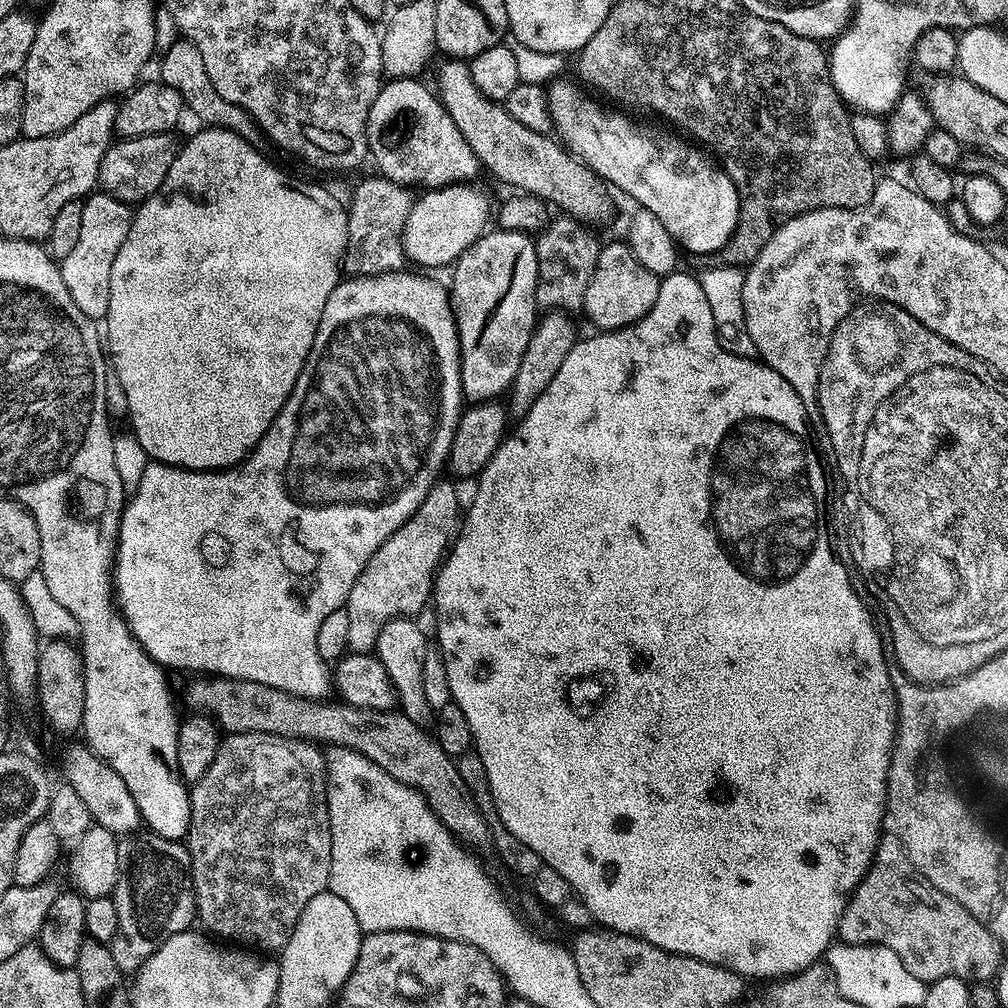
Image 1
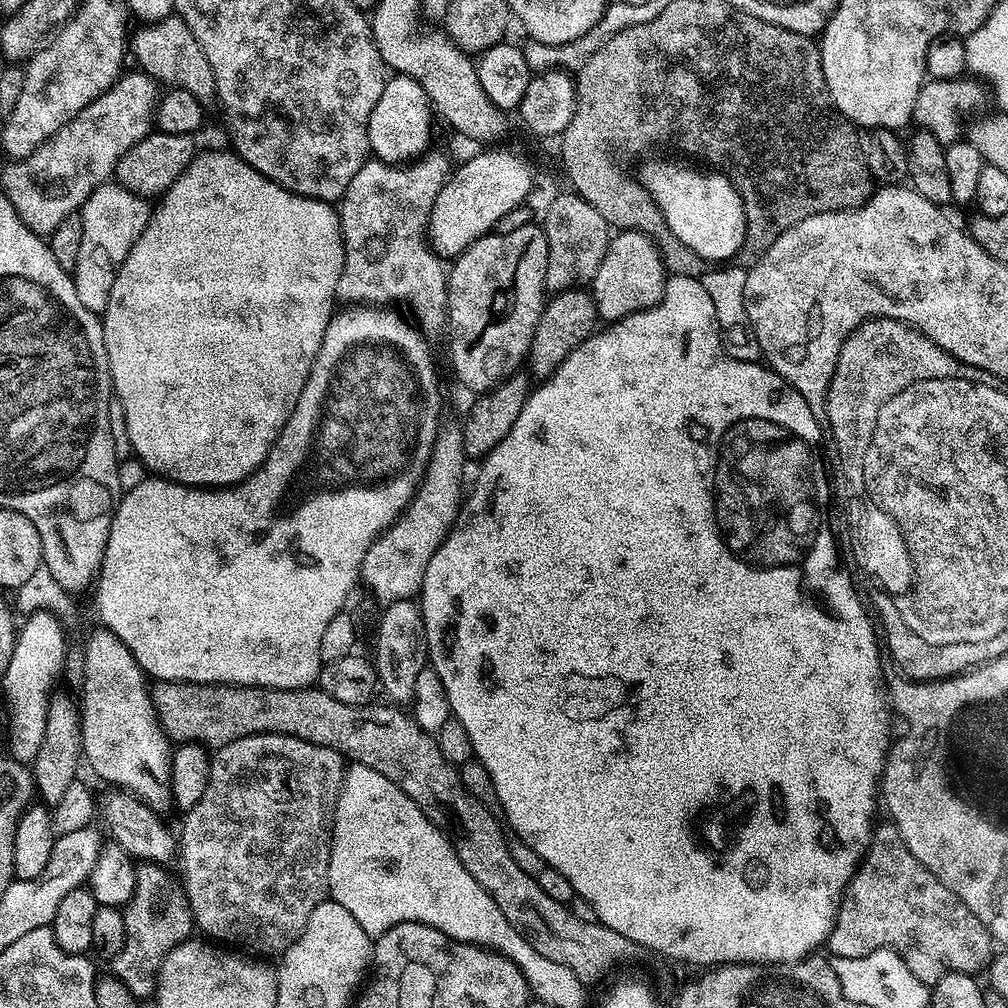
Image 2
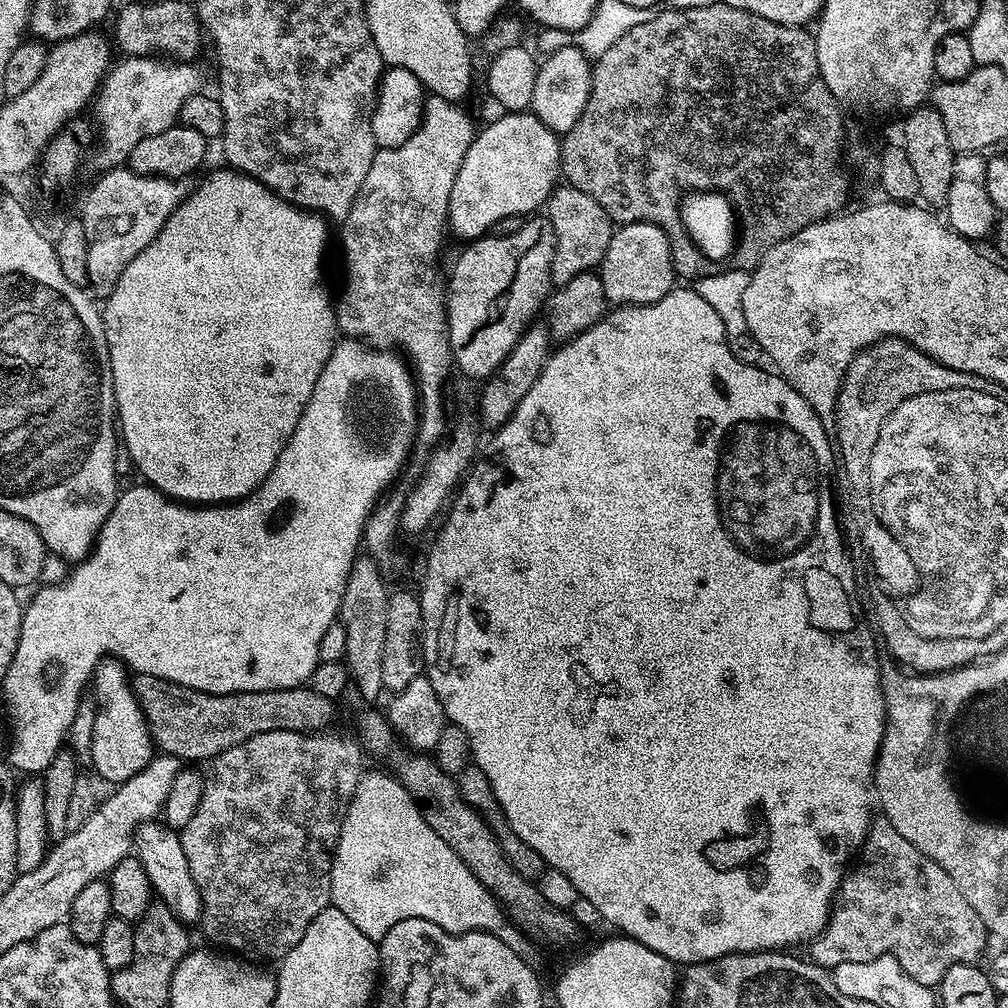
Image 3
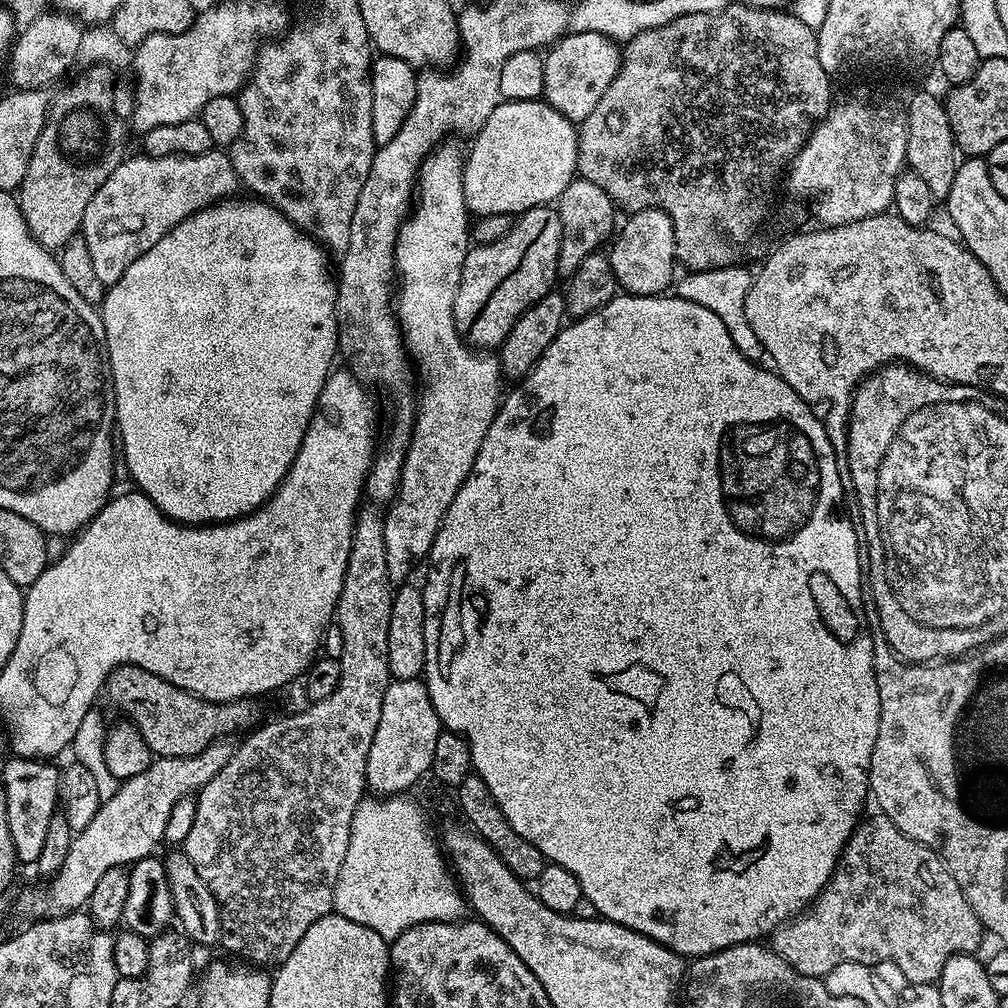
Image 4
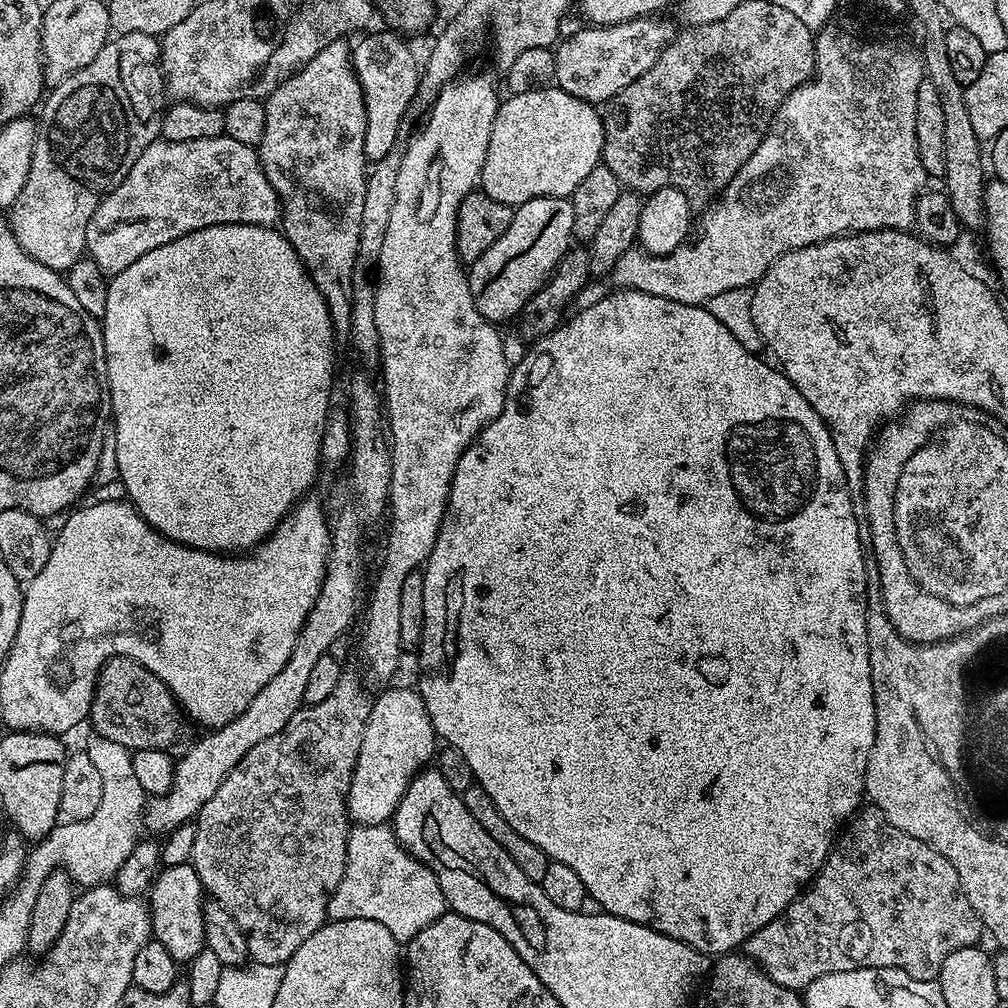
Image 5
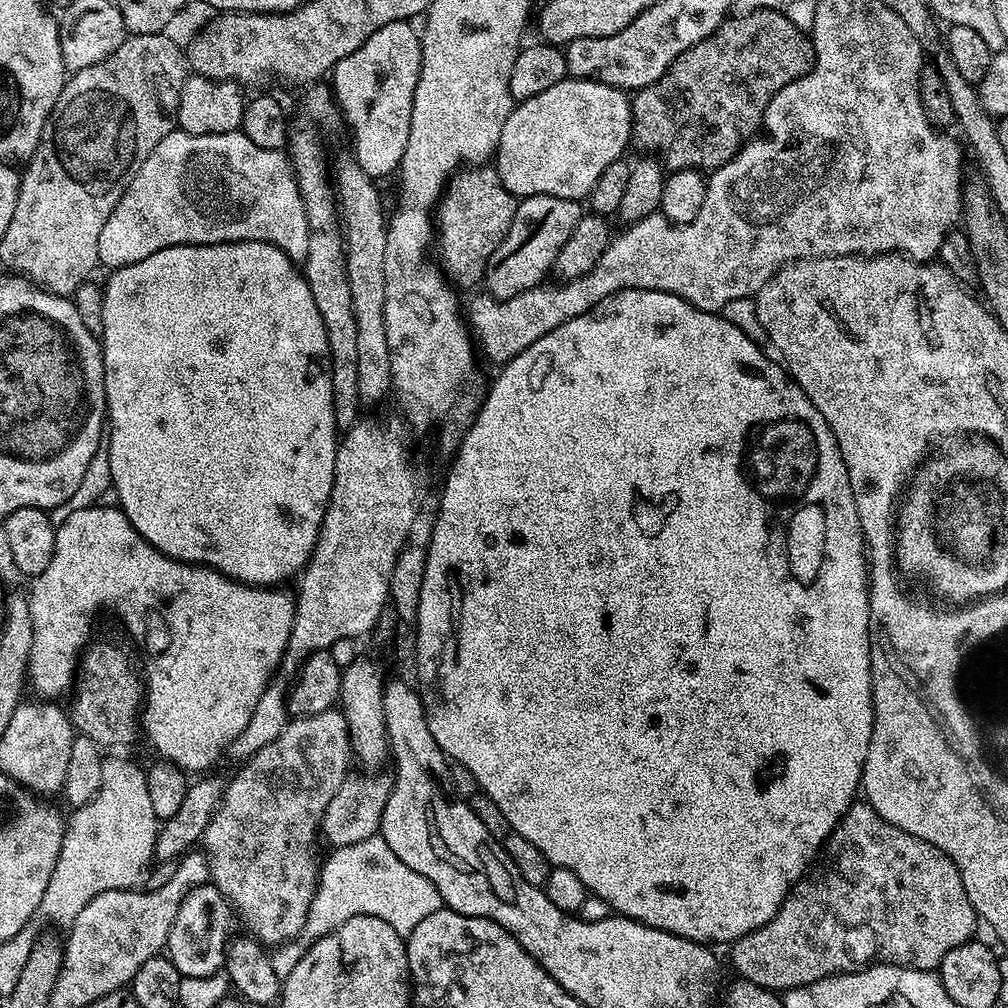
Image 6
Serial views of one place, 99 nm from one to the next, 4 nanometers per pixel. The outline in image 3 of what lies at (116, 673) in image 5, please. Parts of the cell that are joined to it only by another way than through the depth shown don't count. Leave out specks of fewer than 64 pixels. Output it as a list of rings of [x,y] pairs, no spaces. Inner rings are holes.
[[[135,673],[131,677],[132,692],[136,696],[138,706],[142,710],[142,714],[148,723],[148,732],[152,736],[152,743],[161,753],[177,756],[181,762],[194,762],[190,760],[211,761],[212,757],[222,754],[226,750],[230,750],[230,746],[238,746],[242,742],[246,742],[250,738],[254,738],[259,732],[273,732],[274,730],[286,730],[287,732],[323,732],[329,727],[328,724],[332,720],[332,715],[336,712],[337,705],[330,698],[326,698],[322,694],[318,694],[311,686],[301,686],[299,688],[287,688],[286,690],[262,690],[261,692],[227,692],[226,694],[210,694],[202,690],[194,690],[187,688],[181,684],[175,684],[169,680],[162,678],[154,678],[154,674]]]

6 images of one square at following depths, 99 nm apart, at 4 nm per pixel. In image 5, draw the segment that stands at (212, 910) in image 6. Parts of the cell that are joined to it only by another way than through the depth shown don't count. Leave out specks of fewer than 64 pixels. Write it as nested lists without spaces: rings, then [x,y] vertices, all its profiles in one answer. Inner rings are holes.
[[[191,863],[161,867],[157,871],[150,891],[146,896],[146,907],[150,921],[150,932],[155,940],[172,955],[177,962],[191,962],[199,952],[205,951],[204,943],[204,906],[202,903],[202,885]]]

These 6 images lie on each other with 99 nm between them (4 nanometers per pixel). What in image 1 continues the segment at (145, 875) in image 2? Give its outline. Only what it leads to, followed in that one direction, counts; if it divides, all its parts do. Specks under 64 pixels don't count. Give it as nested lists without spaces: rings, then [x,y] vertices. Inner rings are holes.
[[[136,830],[131,834],[121,835],[116,840],[116,882],[112,886],[111,897],[118,910],[119,935],[122,938],[111,941],[110,947],[121,973],[131,973],[137,962],[143,961],[144,957],[155,950],[157,942],[163,940],[165,936],[189,931],[197,919],[196,892],[192,889],[190,854],[181,841],[179,844],[172,839],[171,835],[159,836],[157,832]]]

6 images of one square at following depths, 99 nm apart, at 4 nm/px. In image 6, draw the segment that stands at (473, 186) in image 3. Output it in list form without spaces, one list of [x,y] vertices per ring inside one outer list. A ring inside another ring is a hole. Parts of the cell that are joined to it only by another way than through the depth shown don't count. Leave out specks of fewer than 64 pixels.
[[[566,78],[534,98],[521,100],[502,126],[502,138],[494,153],[494,167],[500,181],[513,196],[557,196],[583,201],[602,178],[602,170],[625,155],[632,140],[632,101],[629,93],[597,80]]]

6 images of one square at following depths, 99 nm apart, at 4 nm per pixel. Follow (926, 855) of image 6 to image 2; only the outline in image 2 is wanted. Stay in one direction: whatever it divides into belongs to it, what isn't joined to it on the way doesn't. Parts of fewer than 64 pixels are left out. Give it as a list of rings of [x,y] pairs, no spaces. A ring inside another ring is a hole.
[[[891,822],[877,823],[873,827],[867,853],[848,883],[848,889],[840,897],[836,925],[828,935],[826,948],[832,956],[842,958],[862,958],[879,948],[890,948],[897,952],[902,962],[906,962],[906,966],[910,966],[914,978],[929,986],[951,972],[967,976],[983,973],[994,959],[994,941],[986,926],[982,926],[968,907],[945,884],[938,882],[914,854],[910,854],[902,834]]]

